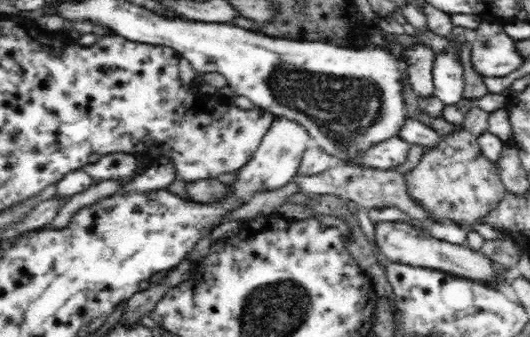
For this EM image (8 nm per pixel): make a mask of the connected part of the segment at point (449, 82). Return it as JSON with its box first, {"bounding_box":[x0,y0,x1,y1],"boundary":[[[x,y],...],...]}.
{"bounding_box":[432,49,465,105],"boundary":[[[449,49],[435,54],[432,65],[434,95],[445,105],[451,105],[463,99],[465,77],[459,55]]]}

